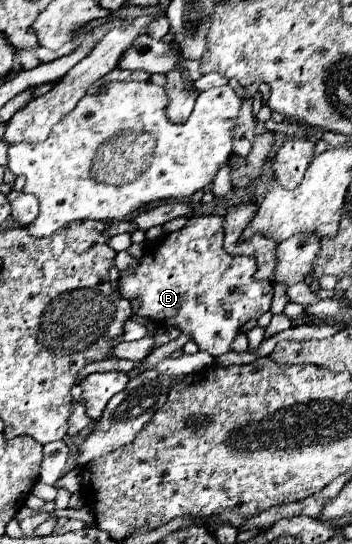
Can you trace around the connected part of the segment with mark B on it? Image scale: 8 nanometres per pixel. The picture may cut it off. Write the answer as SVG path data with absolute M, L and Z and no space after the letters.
M193 216L181 230L175 230L171 234L165 236L165 240L161 244L155 246L155 250L147 252L139 266L129 270L121 280L119 280L119 288L121 288L121 296L125 296L127 300L133 300L133 298L139 298L141 300L141 316L149 316L149 320L153 322L159 322L159 324L165 324L165 326L173 326L173 328L179 328L183 334L191 334L193 340L197 342L199 350L205 350L209 352L213 358L221 356L221 354L227 354L231 352L231 342L235 340L239 328L251 320L251 318L259 318L261 314L265 314L271 306L271 298L273 298L273 284L271 282L265 282L265 280L255 280L255 272L257 272L257 264L253 258L249 256L231 256L223 250L223 218L221 216Z

